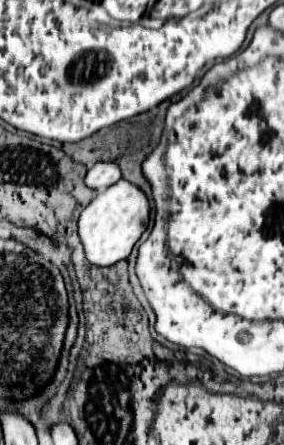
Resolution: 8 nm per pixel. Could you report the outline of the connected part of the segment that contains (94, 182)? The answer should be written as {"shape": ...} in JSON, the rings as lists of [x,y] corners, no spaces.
{"shape":[[[96,162],[86,178],[84,178],[84,184],[94,190],[94,192],[102,192],[106,188],[110,188],[112,184],[116,184],[120,180],[120,168],[116,164],[110,164],[110,162]]]}

